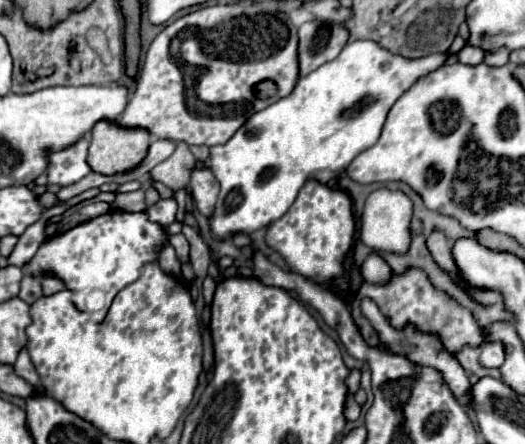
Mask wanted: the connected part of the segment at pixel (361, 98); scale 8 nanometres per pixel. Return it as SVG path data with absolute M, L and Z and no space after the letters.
M373 41L347 43L337 59L321 65L321 69L299 79L287 97L269 105L263 111L253 113L253 117L249 117L227 143L213 145L209 149L211 171L221 185L215 215L211 217L211 231L217 237L227 239L233 233L253 233L257 229L263 229L289 211L289 207L309 179L327 185L331 179L339 177L349 167L353 157L357 157L357 153L377 143L385 117L393 103L419 77L443 67L447 57L449 51L435 53L423 59L405 59L389 53L387 49L381 49Z

